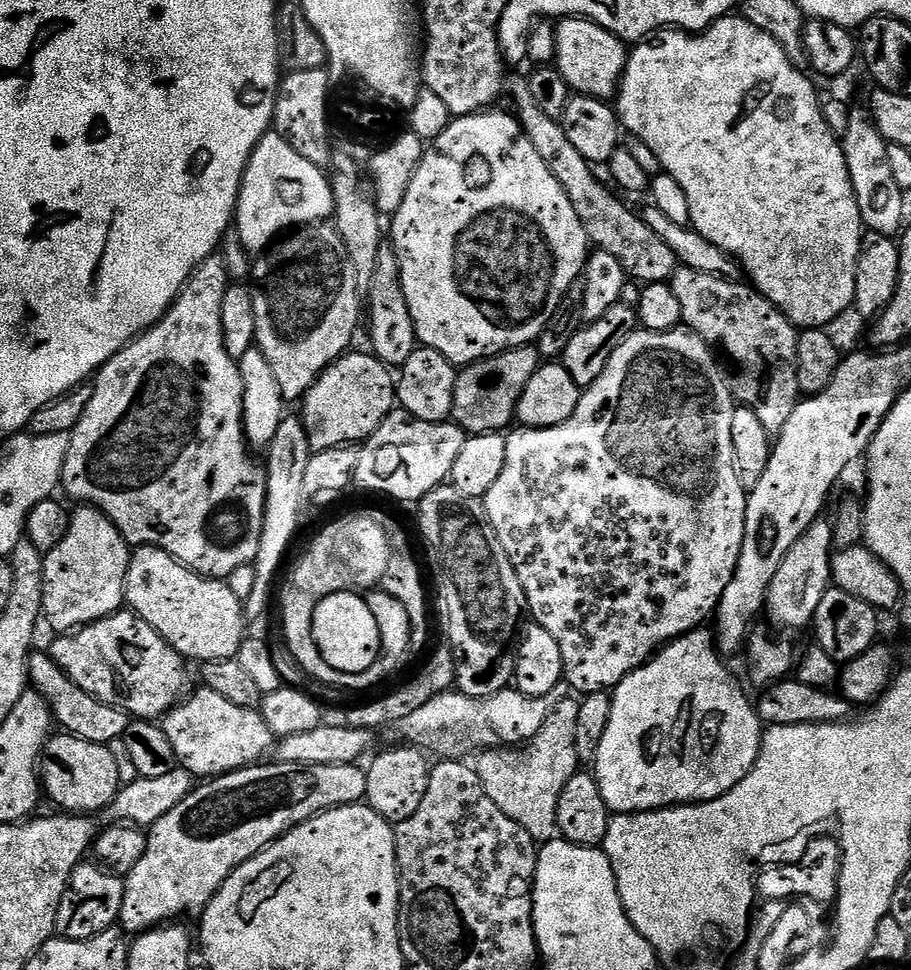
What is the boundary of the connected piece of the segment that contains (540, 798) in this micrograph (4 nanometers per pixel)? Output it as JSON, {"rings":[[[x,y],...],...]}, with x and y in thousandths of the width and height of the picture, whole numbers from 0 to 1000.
{"rings":[[[636,721],[613,724],[613,728],[604,731],[599,744],[595,744],[595,753],[591,753],[591,757],[570,772],[571,779],[561,779],[558,773],[531,773],[520,785],[527,809],[529,814],[533,814],[538,827],[542,827],[555,843],[569,847],[569,852],[573,852],[573,856],[594,871],[615,862],[613,823],[617,823],[621,806],[626,806],[638,791],[634,773],[630,773],[636,731]]]}

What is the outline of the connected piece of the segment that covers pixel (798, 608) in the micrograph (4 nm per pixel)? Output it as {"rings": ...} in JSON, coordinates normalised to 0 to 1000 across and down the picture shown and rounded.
{"rings":[[[901,534],[895,536],[867,563],[867,571],[854,584],[854,592],[850,592],[850,600],[845,600],[841,635],[844,635],[856,647],[883,647],[892,642],[896,637],[898,624],[914,605],[913,575],[915,572],[915,540],[911,535]]]}

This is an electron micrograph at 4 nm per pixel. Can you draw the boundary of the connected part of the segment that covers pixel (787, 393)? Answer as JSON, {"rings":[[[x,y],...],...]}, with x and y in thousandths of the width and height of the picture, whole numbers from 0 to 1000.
{"rings":[[[750,274],[743,275],[735,290],[744,315],[749,315],[749,331],[754,341],[764,343],[773,356],[786,368],[809,418],[828,423],[836,439],[849,447],[855,447],[867,427],[872,427],[880,405],[874,385],[874,348],[876,339],[856,319],[844,311],[836,302],[817,291],[794,289],[779,282],[763,280]]]}

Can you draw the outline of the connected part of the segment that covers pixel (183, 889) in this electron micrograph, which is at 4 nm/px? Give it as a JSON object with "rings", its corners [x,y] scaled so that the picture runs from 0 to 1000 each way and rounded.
{"rings":[[[282,786],[260,796],[229,803],[221,810],[212,811],[211,816],[187,839],[173,843],[161,855],[162,871],[151,893],[135,904],[136,925],[130,949],[137,962],[153,963],[164,957],[193,951],[198,943],[218,945],[237,920],[252,905],[261,893],[282,882],[288,875],[313,862],[321,854],[335,849],[341,841],[371,833],[375,829],[393,829],[402,822],[403,795],[394,787],[372,788],[371,790],[332,790],[330,788],[305,788]]]}

